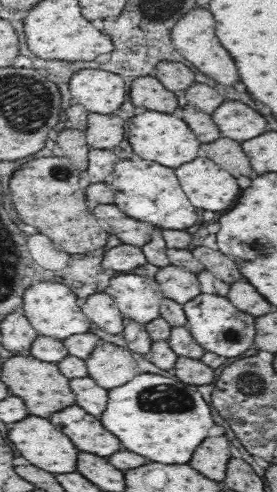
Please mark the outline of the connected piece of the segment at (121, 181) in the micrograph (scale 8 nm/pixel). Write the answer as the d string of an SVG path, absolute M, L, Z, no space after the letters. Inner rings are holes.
M122 161L116 165L112 173L112 191L116 197L116 205L138 221L148 221L160 225L164 229L184 229L192 227L198 221L196 209L180 189L180 181L174 175L174 169L162 167L152 161Z

